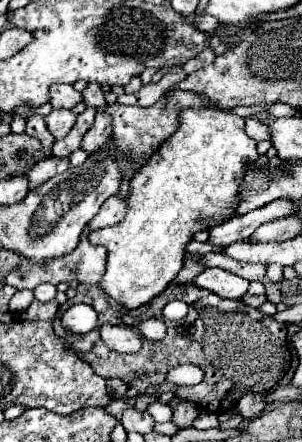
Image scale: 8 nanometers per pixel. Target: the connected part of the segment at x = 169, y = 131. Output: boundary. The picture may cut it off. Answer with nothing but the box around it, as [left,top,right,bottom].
[103,89,213,165]

